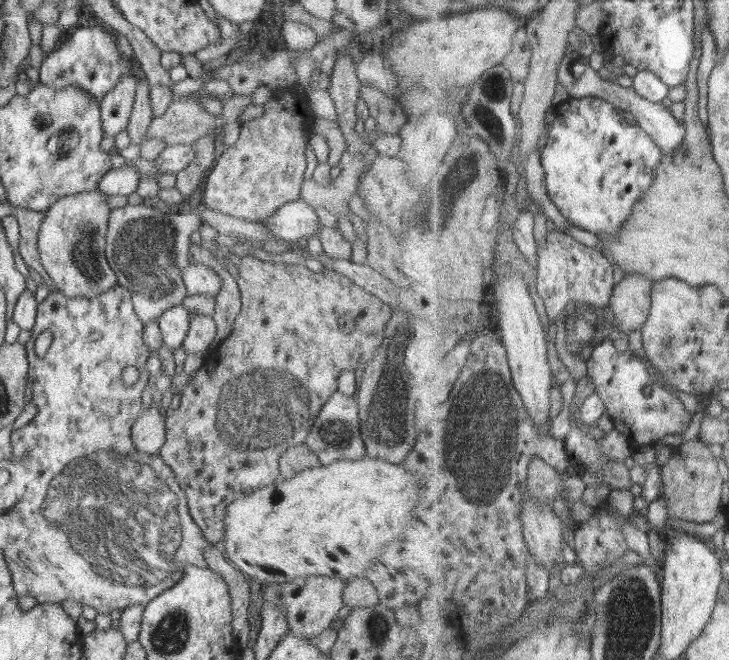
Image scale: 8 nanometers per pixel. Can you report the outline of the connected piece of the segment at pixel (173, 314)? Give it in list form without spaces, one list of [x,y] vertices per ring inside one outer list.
[[[182,304],[165,310],[157,319],[163,344],[175,350],[182,346],[190,328],[189,312]]]

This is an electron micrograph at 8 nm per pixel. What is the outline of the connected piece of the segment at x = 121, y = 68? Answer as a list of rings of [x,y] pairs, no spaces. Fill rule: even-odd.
[[[100,26],[71,30],[70,36],[42,61],[39,82],[52,88],[76,85],[100,102],[112,87],[116,87],[116,81],[132,70],[132,63],[122,58],[122,52],[118,50],[116,41]]]

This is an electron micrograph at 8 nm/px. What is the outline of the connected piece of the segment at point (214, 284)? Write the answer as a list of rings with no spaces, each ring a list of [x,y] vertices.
[[[193,263],[188,265],[182,271],[181,277],[188,290],[188,294],[205,293],[206,295],[216,297],[222,288],[220,275],[202,263]]]

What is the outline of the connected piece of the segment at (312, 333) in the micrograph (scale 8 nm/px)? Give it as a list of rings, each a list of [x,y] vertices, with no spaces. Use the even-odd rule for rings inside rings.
[[[248,255],[248,266],[244,268],[248,270],[248,288],[254,290],[240,290],[241,292],[241,311],[234,323],[232,332],[226,339],[224,339],[218,347],[212,349],[207,354],[204,364],[196,374],[190,376],[186,387],[180,386],[181,402],[178,408],[168,408],[165,416],[165,432],[166,441],[161,447],[158,454],[164,459],[164,464],[176,475],[176,480],[180,483],[180,488],[185,495],[187,501],[187,508],[189,514],[194,522],[202,529],[202,534],[212,544],[220,545],[224,538],[224,529],[226,529],[226,522],[224,522],[225,507],[229,506],[234,500],[240,496],[258,488],[268,486],[274,482],[279,476],[278,458],[289,448],[305,443],[309,436],[309,430],[313,425],[321,407],[329,400],[329,397],[337,391],[340,374],[344,370],[354,371],[358,366],[364,366],[370,363],[372,356],[376,355],[382,341],[384,341],[385,328],[392,316],[392,309],[389,305],[381,301],[378,297],[364,290],[362,287],[356,285],[347,276],[335,270],[324,269],[323,273],[316,274],[315,272],[304,266],[303,263],[290,265],[284,262],[270,263],[259,260],[258,258]],[[342,314],[354,314],[356,316],[356,330],[350,334],[344,334],[338,328],[338,318]]]

